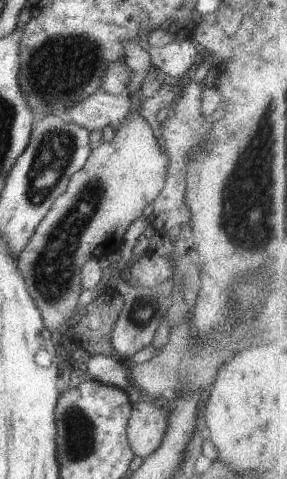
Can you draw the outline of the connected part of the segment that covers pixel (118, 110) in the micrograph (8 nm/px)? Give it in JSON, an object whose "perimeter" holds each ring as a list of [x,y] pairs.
{"perimeter":[[[98,90],[92,96],[77,102],[66,112],[66,119],[72,124],[84,127],[89,132],[104,130],[106,126],[117,129],[129,119],[133,112],[133,100],[127,96],[113,95]]]}

